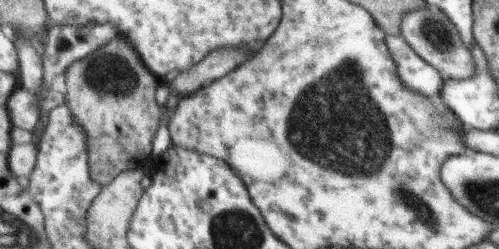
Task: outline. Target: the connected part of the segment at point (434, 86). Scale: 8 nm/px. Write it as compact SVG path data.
M387 35L386 43L394 62L398 64L400 81L428 99L441 94L445 83L441 74L420 58L401 35Z

